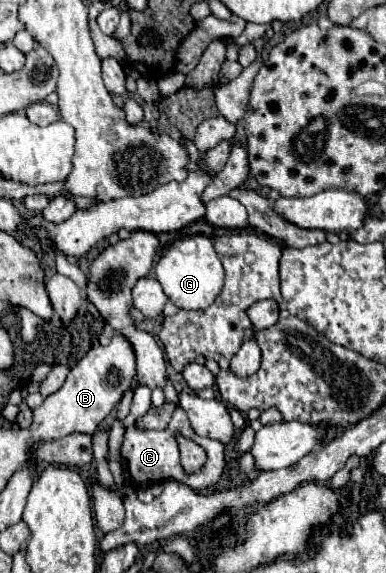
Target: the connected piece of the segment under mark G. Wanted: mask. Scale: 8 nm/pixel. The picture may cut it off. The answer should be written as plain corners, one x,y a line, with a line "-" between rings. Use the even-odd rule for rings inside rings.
191,235
173,241
169,249
159,257
155,275
169,301
179,309
207,309
223,291
225,281
223,265
207,235

